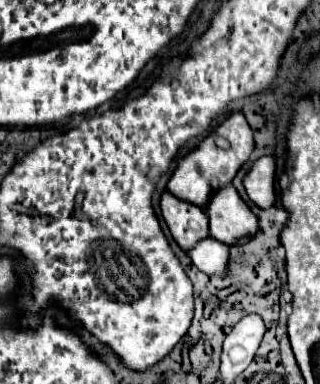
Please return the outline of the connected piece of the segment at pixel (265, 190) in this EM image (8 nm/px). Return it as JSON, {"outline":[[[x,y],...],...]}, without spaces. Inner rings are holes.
{"outline":[[[260,157],[244,177],[246,195],[260,209],[270,209],[274,205],[274,171],[274,157]]]}

